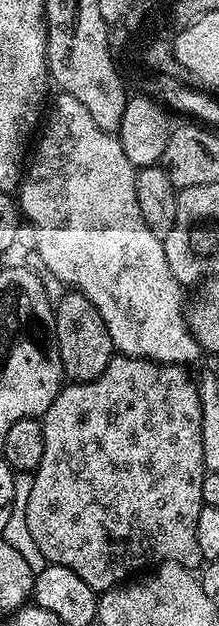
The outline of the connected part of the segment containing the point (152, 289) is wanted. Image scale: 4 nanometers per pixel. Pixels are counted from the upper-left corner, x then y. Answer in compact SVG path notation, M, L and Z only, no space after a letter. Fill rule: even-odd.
M63 92L56 96L53 110L50 113L48 110L40 126L37 146L35 141L31 160L19 186L20 212L37 232L35 250L55 279L61 280L66 287L85 296L94 305L118 354L157 361L160 365L188 366L188 361L202 356L203 350L189 329L187 301L181 298L183 286L171 275L165 242L158 233L151 231L151 227L147 227L147 223L143 223L135 187L137 169L127 155L123 155L120 140L100 129L79 99Z

